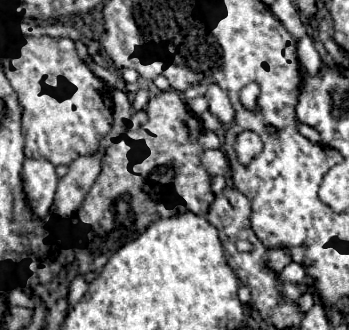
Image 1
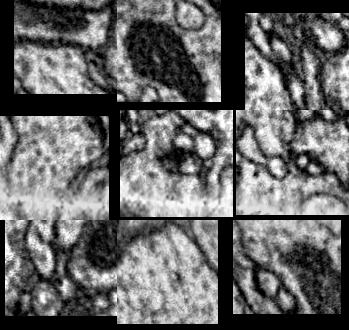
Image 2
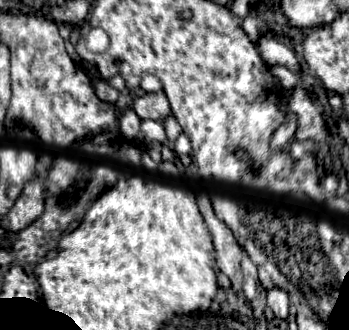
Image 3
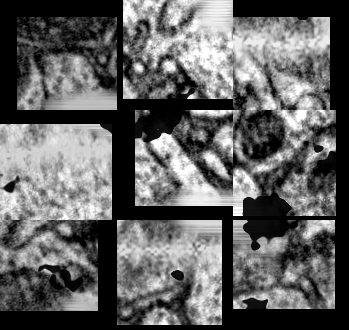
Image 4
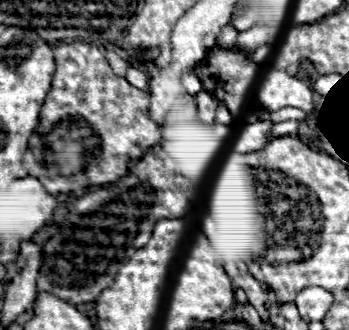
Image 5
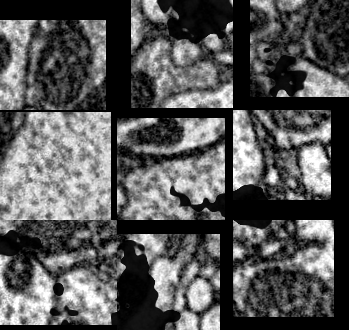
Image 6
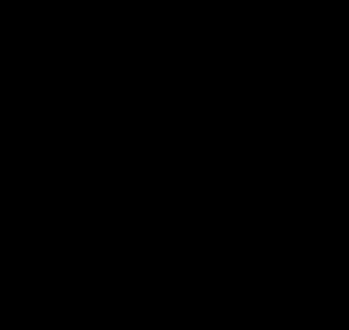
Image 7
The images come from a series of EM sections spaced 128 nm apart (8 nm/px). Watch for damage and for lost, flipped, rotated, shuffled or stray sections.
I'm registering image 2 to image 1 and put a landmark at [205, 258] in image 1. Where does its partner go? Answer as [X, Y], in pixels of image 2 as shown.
[205, 286]

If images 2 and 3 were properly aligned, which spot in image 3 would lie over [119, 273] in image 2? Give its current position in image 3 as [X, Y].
[103, 214]

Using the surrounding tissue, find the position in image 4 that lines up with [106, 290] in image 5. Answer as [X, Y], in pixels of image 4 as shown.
[196, 271]

